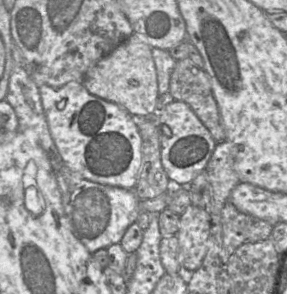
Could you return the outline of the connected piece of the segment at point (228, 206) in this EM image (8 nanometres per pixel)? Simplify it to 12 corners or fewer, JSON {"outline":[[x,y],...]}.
{"outline":[[230,201],[221,212],[225,267],[230,256],[246,242],[255,219]]}

